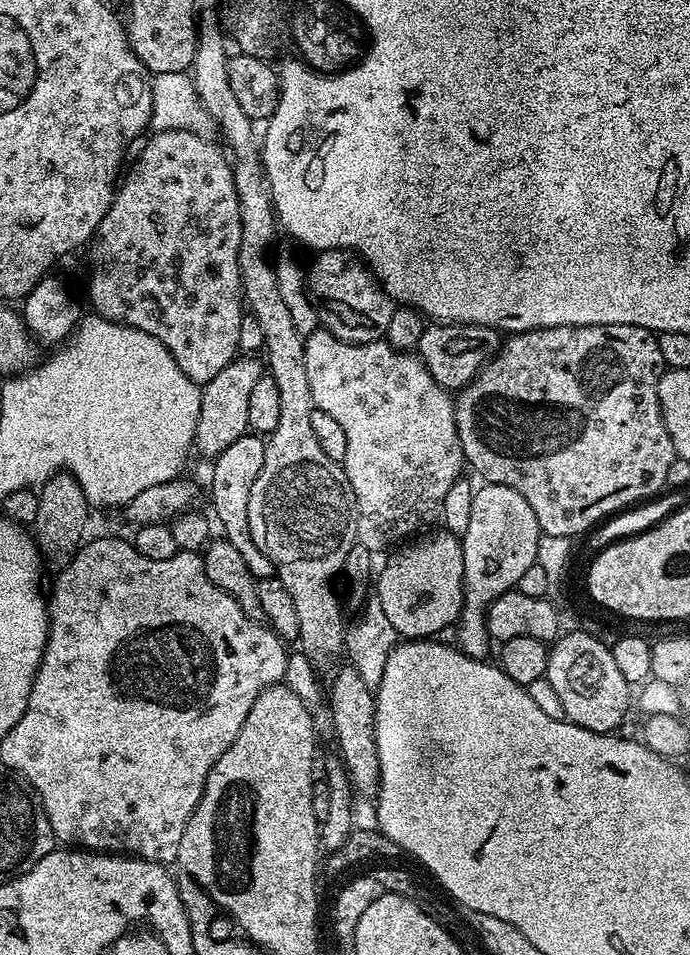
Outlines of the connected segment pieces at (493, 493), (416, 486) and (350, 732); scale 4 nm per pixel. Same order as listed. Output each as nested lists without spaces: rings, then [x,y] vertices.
[[[485,483],[477,487],[470,502],[470,522],[462,537],[460,549],[464,559],[464,608],[455,625],[455,643],[460,651],[473,658],[487,657],[490,637],[486,618],[490,602],[515,589],[518,578],[536,561],[541,530],[530,510],[530,502],[510,490],[510,486]]]
[[[315,331],[304,336],[306,378],[310,382],[312,402],[315,407],[326,410],[326,414],[330,414],[330,418],[336,419],[346,434],[346,458],[342,463],[346,478],[350,478],[350,486],[356,495],[356,508],[360,512],[360,516],[356,519],[356,538],[359,544],[368,547],[371,553],[376,554],[379,553],[379,548],[384,548],[387,544],[394,543],[395,540],[401,539],[400,541],[403,541],[416,534],[411,534],[411,532],[418,531],[423,524],[437,523],[440,520],[442,502],[446,502],[446,494],[450,494],[450,486],[454,486],[454,482],[461,479],[463,472],[460,471],[465,471],[466,468],[464,451],[460,445],[456,429],[456,405],[453,397],[438,382],[434,382],[430,370],[426,370],[419,355],[413,354],[411,351],[400,351],[397,348],[392,348],[385,339],[375,340],[369,344],[351,344],[334,338],[334,334],[329,332]]]
[[[351,666],[335,669],[336,677],[332,685],[326,688],[326,700],[328,696],[328,708],[332,711],[332,728],[336,731],[336,744],[340,747],[339,759],[348,772],[348,778],[357,793],[360,792],[369,798],[377,795],[380,787],[380,763],[378,762],[378,750],[374,738],[374,714],[376,703],[373,689],[366,686],[358,670]]]

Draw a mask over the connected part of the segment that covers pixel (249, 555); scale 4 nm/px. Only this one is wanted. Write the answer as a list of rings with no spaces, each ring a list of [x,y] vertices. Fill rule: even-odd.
[[[245,434],[230,442],[226,450],[222,450],[219,456],[215,457],[212,468],[212,508],[216,511],[215,523],[224,527],[223,539],[229,540],[242,554],[246,566],[250,566],[252,575],[257,578],[273,575],[274,569],[270,558],[254,546],[254,538],[250,534],[250,518],[248,507],[250,506],[250,486],[254,486],[254,478],[258,478],[258,470],[262,470],[264,461],[265,441],[256,434]]]

